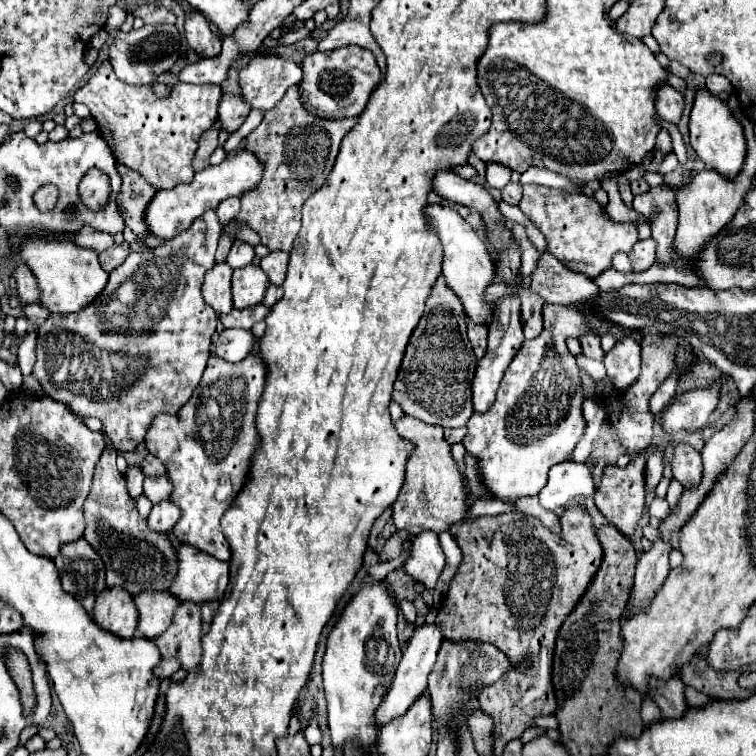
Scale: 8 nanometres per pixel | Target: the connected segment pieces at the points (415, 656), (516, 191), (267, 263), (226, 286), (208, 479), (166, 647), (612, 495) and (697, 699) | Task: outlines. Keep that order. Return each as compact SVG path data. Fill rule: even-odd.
M420 625L420 627L416 627L416 631L414 631L414 635L412 635L412 639L410 639L410 643L408 643L408 647L406 647L402 659L400 659L400 665L398 665L398 669L396 669L394 683L392 683L390 691L386 693L386 697L382 699L380 707L376 709L376 715L374 715L374 717L376 717L376 727L378 727L378 731L380 731L386 723L390 723L392 719L404 715L404 711L408 711L410 705L412 705L420 695L426 693L428 675L430 675L430 671L432 671L432 667L434 667L434 663L436 663L436 655L438 655L440 643L442 643L442 633L440 633L440 629L438 629L436 625Z
M508 183L502 189L502 201L510 203L510 205L518 205L522 199L522 185L520 183Z
M272 251L260 261L260 267L264 269L272 285L282 285L286 277L286 265L288 265L288 253L284 251Z
M226 263L214 265L214 269L210 269L206 273L206 279L202 285L202 295L204 295L204 301L218 315L230 313L234 309L232 293L230 293L230 279L232 279L232 269Z
M248 355L248 359L232 363L232 369L228 369L228 373L220 373L220 377L210 373L208 361L200 393L190 397L176 415L156 415L144 441L148 453L156 455L164 463L166 475L172 483L170 501L182 511L172 533L178 541L194 545L220 561L230 559L230 545L222 535L220 517L228 503L232 503L234 495L242 489L244 477L248 475L250 455L260 443L254 415L262 389L264 363L258 355ZM200 407L202 415L198 413ZM200 435L202 441L198 441Z
M182 601L172 617L172 627L160 639L152 639L160 649L162 659L180 659L182 669L190 671L200 663L202 657L202 629L200 629L200 605Z
M640 451L638 457L630 461L624 469L606 467L602 481L596 487L596 495L594 495L596 507L608 519L608 523L614 525L618 531L622 531L626 537L634 537L638 529L638 521L644 511L644 471L646 471L646 455L644 451Z
M686 687L684 695L686 695L686 703L688 703L690 707L704 707L704 705L710 701L710 697L698 693L698 691L692 689L692 687Z

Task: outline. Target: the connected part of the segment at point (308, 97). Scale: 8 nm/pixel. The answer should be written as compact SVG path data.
M350 45L340 47L334 51L316 51L302 61L304 79L300 83L304 107L324 119L344 119L344 117L358 117L368 101L372 91L380 85L382 73L376 65L374 55L368 49Z

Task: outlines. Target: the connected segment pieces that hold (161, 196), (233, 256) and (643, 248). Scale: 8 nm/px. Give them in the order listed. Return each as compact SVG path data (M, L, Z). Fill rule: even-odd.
M250 151L230 153L218 167L206 167L198 171L192 183L180 185L168 191L156 191L156 195L152 197L152 203L148 203L148 215L144 215L144 219L148 219L148 231L154 237L170 239L180 231L188 229L190 223L196 217L204 215L208 209L216 209L220 201L228 197L242 197L244 191L256 187L260 177L262 177L262 165Z
M234 241L230 253L228 253L228 259L226 263L232 267L232 269L238 269L238 267L246 267L250 265L254 259L254 247L246 241Z
M652 239L638 241L636 247L632 247L632 251L628 253L628 257L634 271L644 271L656 261L656 243Z

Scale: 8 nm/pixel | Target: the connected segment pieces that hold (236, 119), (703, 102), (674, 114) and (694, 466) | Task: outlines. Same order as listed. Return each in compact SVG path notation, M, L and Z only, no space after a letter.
M232 93L222 95L220 121L222 121L224 129L236 131L248 117L248 113L250 113L250 107L248 107L248 103L244 103L244 99L240 99L240 95L232 95Z
M698 89L688 127L690 127L690 145L696 151L696 155L706 163L706 167L716 169L728 177L734 177L740 171L742 161L746 157L746 141L742 125L740 121L734 119L726 101L718 99L708 89Z
M660 83L656 85L656 91L654 91L654 105L656 105L656 113L662 119L678 123L684 109L684 97L670 83Z
M678 443L674 447L672 473L684 487L700 485L700 451L688 443Z

